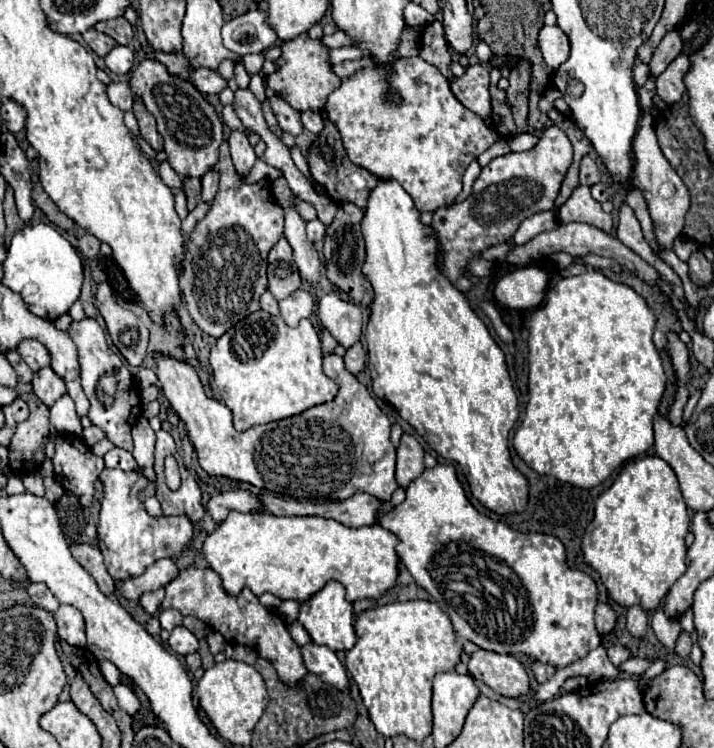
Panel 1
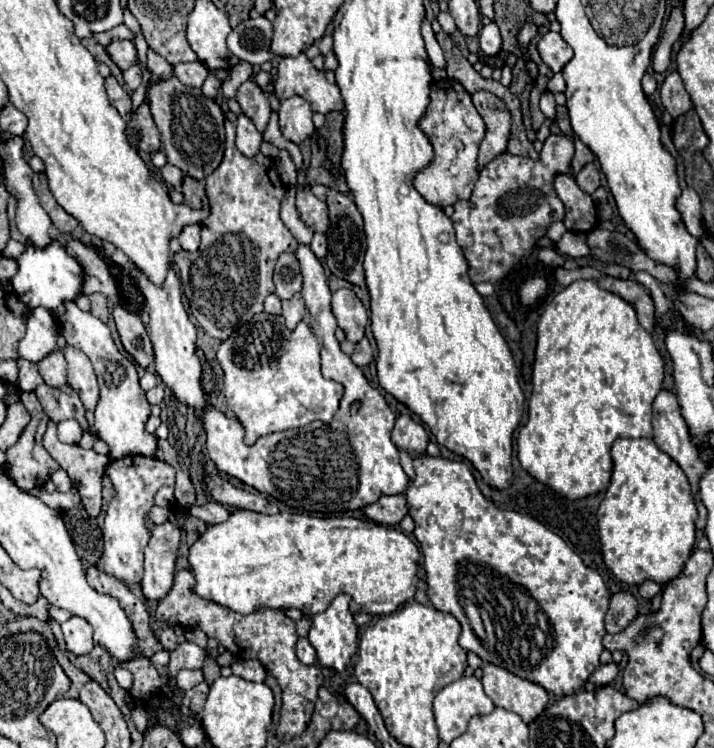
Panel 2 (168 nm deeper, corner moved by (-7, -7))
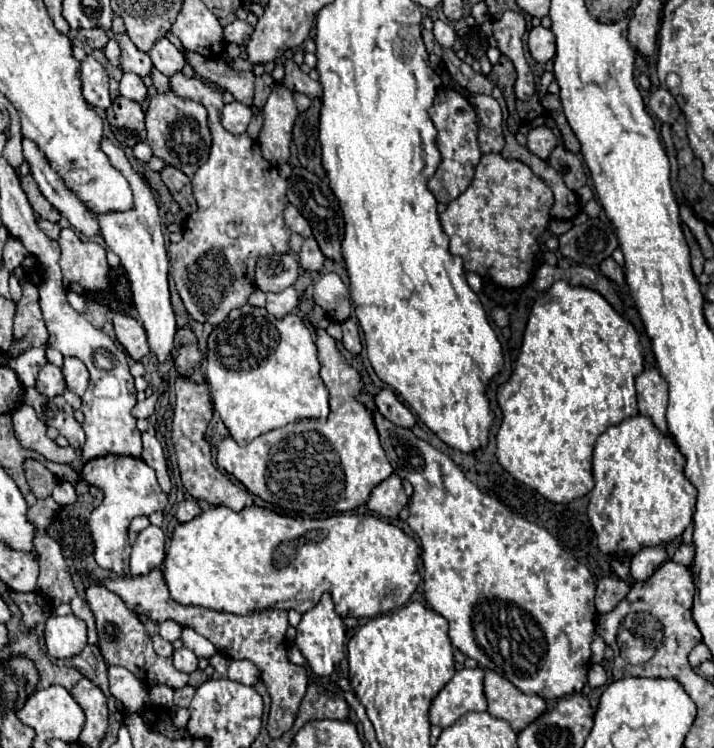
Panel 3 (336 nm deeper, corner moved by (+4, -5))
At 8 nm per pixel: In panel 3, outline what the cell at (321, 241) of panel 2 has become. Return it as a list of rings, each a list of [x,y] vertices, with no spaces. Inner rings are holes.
[[[307,238],[301,252],[299,252],[299,264],[305,268],[305,270],[315,270],[319,272],[321,266],[323,266],[323,254],[315,242],[315,238]]]

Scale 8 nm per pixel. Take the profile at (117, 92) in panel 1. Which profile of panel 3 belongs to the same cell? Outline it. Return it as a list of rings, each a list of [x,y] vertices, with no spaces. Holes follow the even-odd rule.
[[[87,56],[81,62],[81,82],[83,82],[83,96],[91,106],[103,110],[111,106],[107,72],[93,56]]]

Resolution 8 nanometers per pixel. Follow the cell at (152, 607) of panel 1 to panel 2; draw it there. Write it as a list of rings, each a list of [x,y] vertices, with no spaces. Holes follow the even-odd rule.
[[[170,522],[152,528],[152,538],[144,550],[144,578],[140,582],[148,600],[160,600],[172,588],[174,564],[180,546],[180,528]]]

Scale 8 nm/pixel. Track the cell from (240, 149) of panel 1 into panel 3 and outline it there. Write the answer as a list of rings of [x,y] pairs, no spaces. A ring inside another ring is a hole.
[[[231,102],[231,104],[227,104],[223,108],[221,124],[231,134],[237,134],[237,136],[245,134],[247,132],[247,126],[249,126],[249,120],[251,120],[251,108],[247,108],[241,102]]]

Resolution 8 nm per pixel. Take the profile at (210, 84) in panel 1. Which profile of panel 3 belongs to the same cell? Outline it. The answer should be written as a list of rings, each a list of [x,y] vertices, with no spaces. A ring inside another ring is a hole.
[[[167,38],[157,40],[155,46],[149,50],[149,56],[151,56],[155,68],[159,72],[163,72],[167,78],[177,74],[177,72],[181,72],[183,66],[185,66],[183,54]]]

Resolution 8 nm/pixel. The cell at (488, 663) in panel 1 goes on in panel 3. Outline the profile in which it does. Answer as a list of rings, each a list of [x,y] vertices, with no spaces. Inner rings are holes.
[[[485,670],[485,698],[487,712],[507,720],[515,732],[521,732],[547,710],[547,702],[541,696],[517,690],[517,686],[493,670]]]

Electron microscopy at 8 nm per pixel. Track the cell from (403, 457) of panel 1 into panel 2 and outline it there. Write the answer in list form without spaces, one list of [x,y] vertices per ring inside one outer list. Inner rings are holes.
[[[400,414],[392,430],[392,440],[404,452],[424,452],[428,444],[428,432],[422,422],[408,414]]]

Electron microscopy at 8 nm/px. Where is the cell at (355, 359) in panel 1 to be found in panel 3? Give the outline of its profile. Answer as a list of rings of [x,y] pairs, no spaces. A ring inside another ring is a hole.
[[[351,318],[343,324],[343,346],[349,350],[349,352],[355,352],[359,354],[361,352],[361,338],[359,338],[359,326],[357,326],[357,320]]]

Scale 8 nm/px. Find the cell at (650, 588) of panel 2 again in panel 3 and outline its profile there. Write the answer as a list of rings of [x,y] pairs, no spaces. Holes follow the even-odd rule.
[[[657,546],[657,548],[645,548],[641,552],[637,552],[631,558],[631,578],[635,582],[645,582],[645,578],[649,578],[667,558],[665,546]]]

